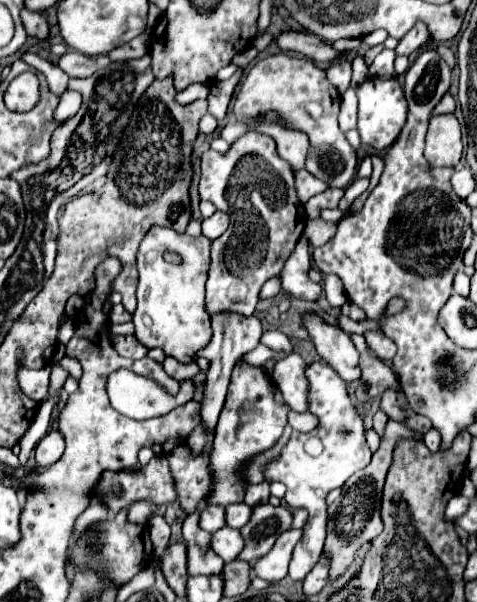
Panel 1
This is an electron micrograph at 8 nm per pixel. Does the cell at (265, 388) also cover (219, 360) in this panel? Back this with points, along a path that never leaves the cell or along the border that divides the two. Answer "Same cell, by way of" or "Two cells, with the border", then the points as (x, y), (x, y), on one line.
Two cells, with the border (211, 437), (215, 433), (217, 421), (220, 419), (220, 414), (224, 409), (232, 370), (236, 362), (243, 357)

